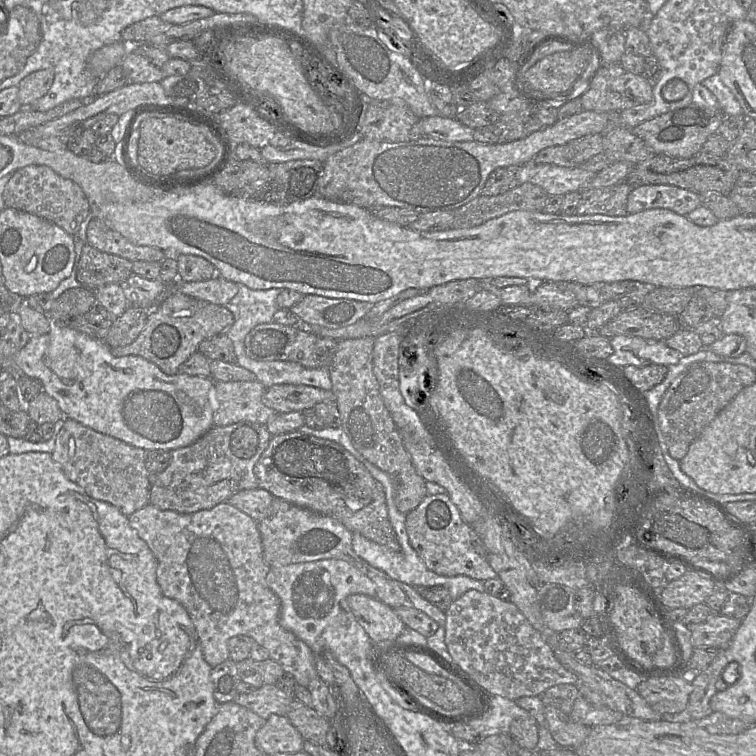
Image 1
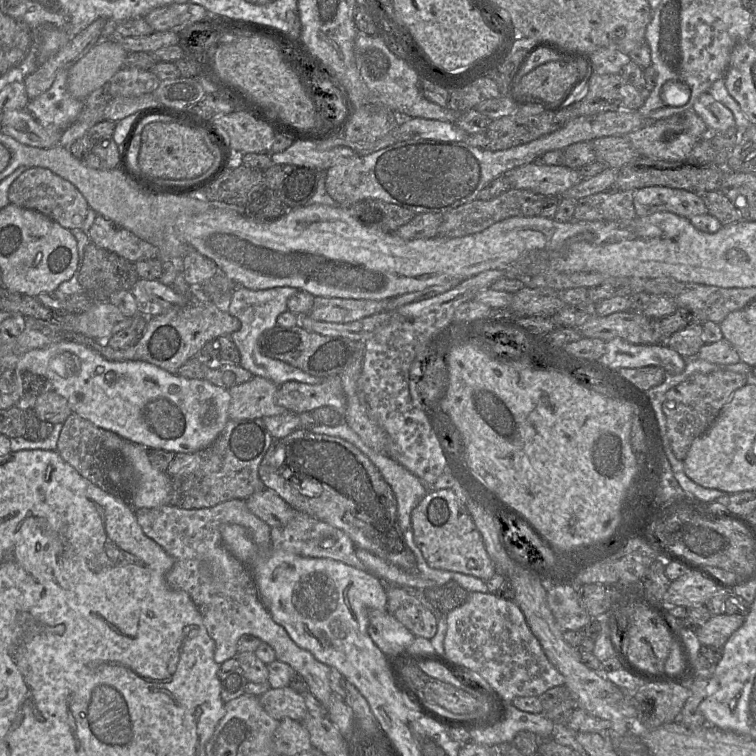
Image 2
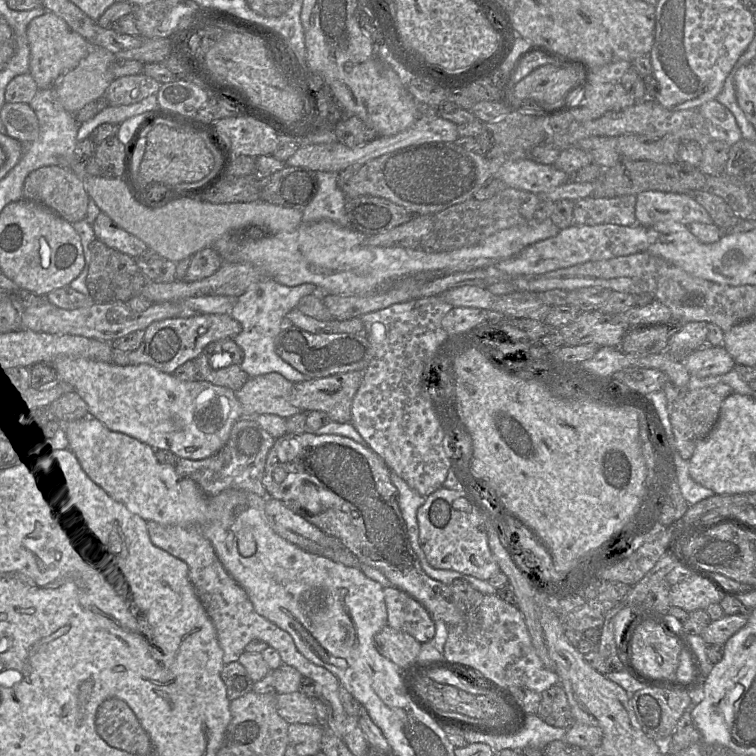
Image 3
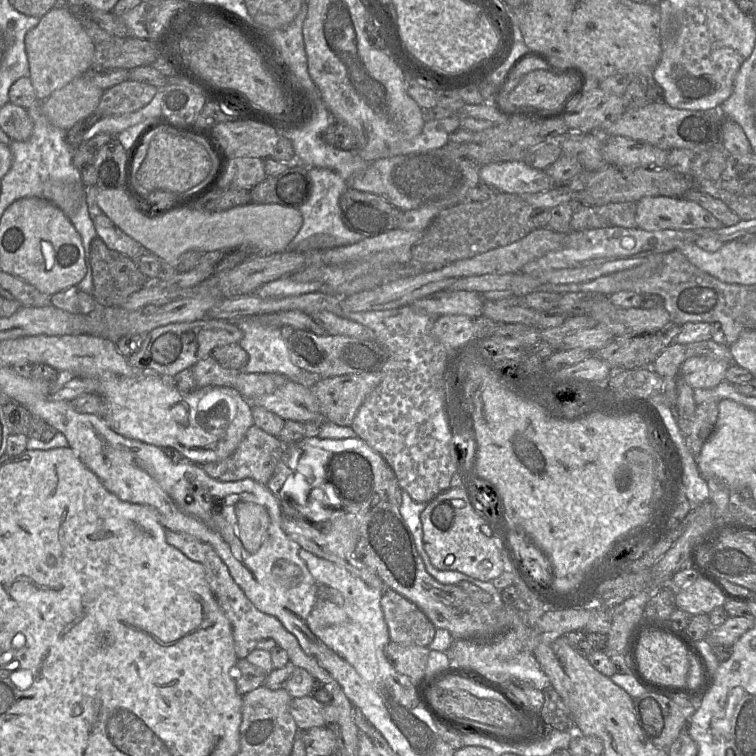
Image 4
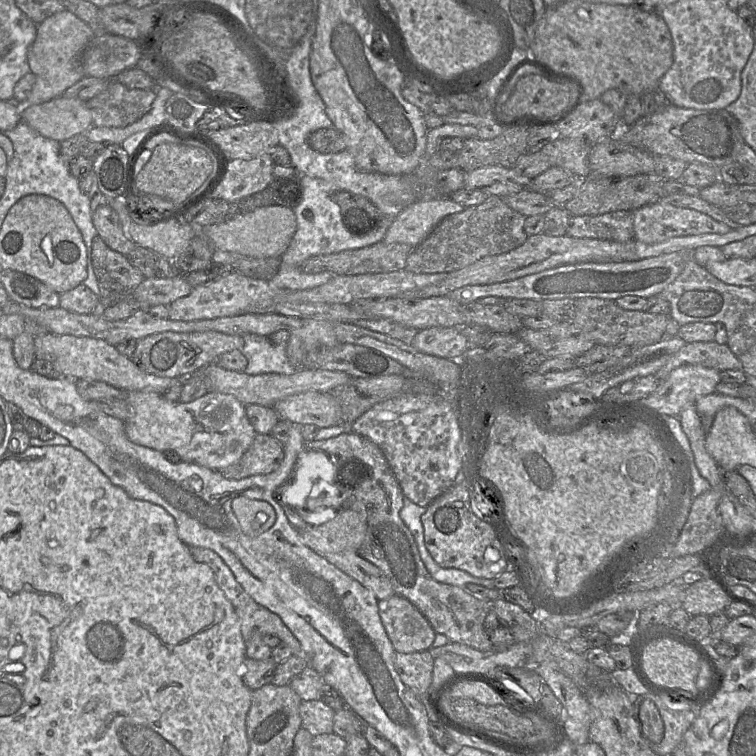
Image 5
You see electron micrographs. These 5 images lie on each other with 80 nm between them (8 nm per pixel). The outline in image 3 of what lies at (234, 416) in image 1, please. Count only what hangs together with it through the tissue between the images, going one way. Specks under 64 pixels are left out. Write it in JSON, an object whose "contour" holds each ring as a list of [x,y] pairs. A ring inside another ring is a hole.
{"contour":[[[278,373],[249,378],[235,392],[241,404],[243,417],[275,414],[285,419],[302,411],[290,402],[294,383]]]}

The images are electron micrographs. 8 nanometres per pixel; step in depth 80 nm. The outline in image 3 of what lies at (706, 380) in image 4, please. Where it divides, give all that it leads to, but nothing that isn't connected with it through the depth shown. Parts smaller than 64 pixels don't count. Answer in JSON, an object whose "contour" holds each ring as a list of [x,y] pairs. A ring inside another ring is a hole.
{"contour":[[[707,344],[688,354],[684,364],[689,374],[698,378],[726,374],[736,365],[723,345],[709,346]]]}

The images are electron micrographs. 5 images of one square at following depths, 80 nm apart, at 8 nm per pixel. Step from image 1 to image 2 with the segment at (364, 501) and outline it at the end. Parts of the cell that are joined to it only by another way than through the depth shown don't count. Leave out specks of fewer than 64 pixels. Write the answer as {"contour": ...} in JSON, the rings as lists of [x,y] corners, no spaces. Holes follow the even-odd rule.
{"contour":[[[297,429],[286,437],[273,440],[259,465],[258,474],[266,488],[273,490],[296,511],[342,530],[356,548],[369,551],[406,573],[418,573],[415,555],[407,545],[399,525],[397,500],[390,485],[372,461],[353,444],[339,437]]]}

